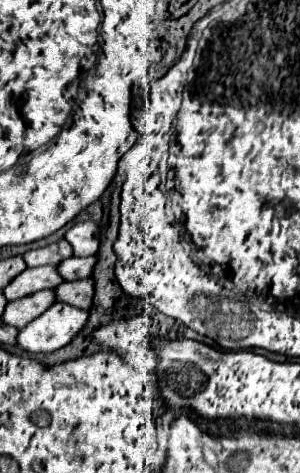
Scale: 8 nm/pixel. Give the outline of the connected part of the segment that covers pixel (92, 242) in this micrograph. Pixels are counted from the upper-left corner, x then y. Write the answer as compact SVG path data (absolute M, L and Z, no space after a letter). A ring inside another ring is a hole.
M88 220L88 222L78 222L66 232L66 240L74 248L74 256L94 256L100 246L100 230L98 224Z

